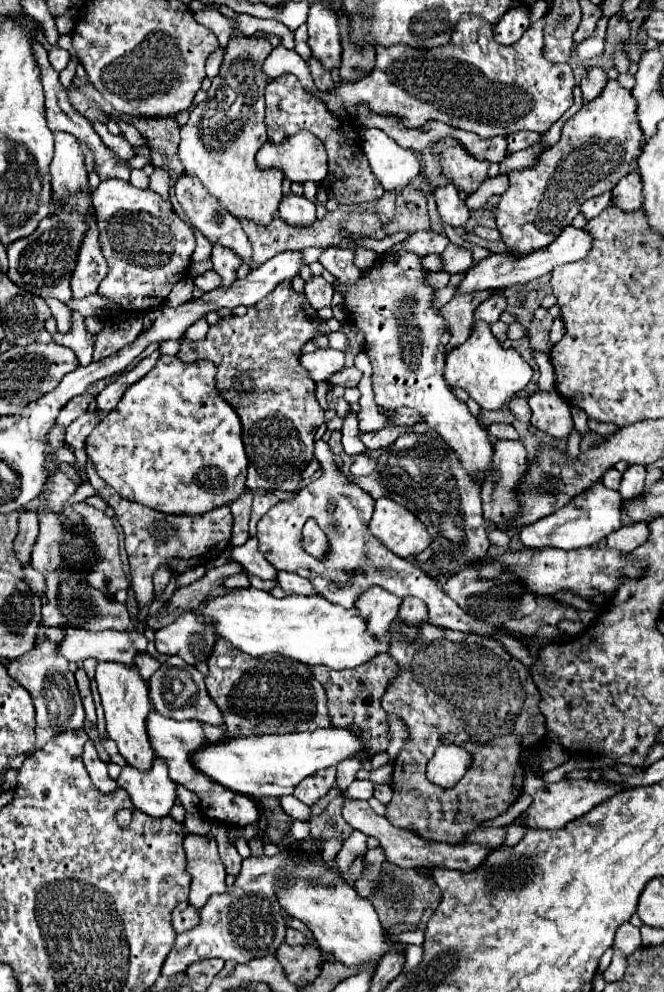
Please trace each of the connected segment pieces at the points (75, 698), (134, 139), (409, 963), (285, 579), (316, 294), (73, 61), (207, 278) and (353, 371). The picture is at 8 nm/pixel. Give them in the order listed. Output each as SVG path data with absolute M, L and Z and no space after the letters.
M40 636L34 648L26 652L26 656L12 660L8 666L8 674L18 680L18 684L26 688L32 696L36 708L36 748L42 748L46 740L52 740L62 732L84 726L84 708L80 702L74 674L68 670L68 662L62 660L62 656L54 656L54 644L56 642L46 640L46 636Z
M118 120L118 124L120 124L122 134L126 136L126 140L128 140L132 146L138 146L138 144L146 144L146 142L148 142L148 140L146 140L136 128L132 128L130 124L126 124L126 122L122 122L122 120Z
M408 944L408 956L406 956L406 962L404 962L404 968L402 968L402 974L408 974L412 972L420 960L422 960L422 946L414 946L414 944Z
M278 572L278 584L280 584L280 588L286 592L286 594L308 594L308 596L312 596L314 594L314 588L312 588L312 584L310 584L310 580L304 580L302 576L298 576L298 574L294 574L294 572Z
M312 278L310 282L306 282L306 290L304 290L308 302L312 308L320 310L324 306L332 304L332 294L334 294L334 286L328 284L324 278Z
M70 58L68 66L60 72L60 82L62 82L62 86L64 86L64 88L68 88L68 86L70 86L72 78L74 78L74 74L76 74L76 66L78 66L78 58Z
M208 270L206 274L202 274L194 280L194 286L200 288L202 292L210 292L210 290L218 288L218 284L220 284L220 280L218 280L218 274L214 270Z
M352 366L352 368L342 368L340 372L334 372L334 374L328 378L328 382L330 382L332 386L340 384L340 386L344 386L344 388L354 388L360 378L362 378L362 372L360 372L356 366Z

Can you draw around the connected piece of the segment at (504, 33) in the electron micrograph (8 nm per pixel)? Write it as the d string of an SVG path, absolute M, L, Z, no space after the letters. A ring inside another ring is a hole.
M510 8L506 16L502 16L502 20L494 26L494 40L498 44L510 46L528 30L528 26L528 8Z

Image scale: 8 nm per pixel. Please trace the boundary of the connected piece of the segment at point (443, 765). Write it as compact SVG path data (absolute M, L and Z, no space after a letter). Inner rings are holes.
M440 746L434 752L426 770L430 778L434 774L434 784L442 788L450 788L468 772L470 764L472 764L472 756L462 746Z

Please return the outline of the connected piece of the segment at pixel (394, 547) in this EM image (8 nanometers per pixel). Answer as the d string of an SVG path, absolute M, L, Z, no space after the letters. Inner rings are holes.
M378 498L374 516L370 520L370 532L394 554L408 558L420 554L428 544L430 536L424 524L400 504L390 498Z

